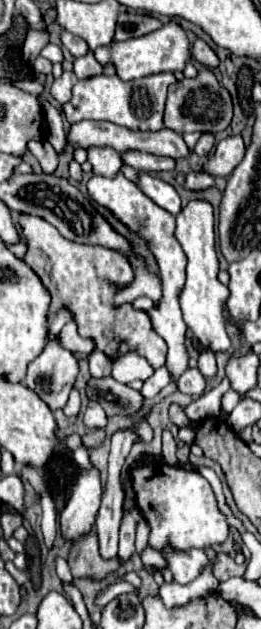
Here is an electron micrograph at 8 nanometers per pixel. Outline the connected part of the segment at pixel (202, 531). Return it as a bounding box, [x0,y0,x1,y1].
[130,464,228,552]

